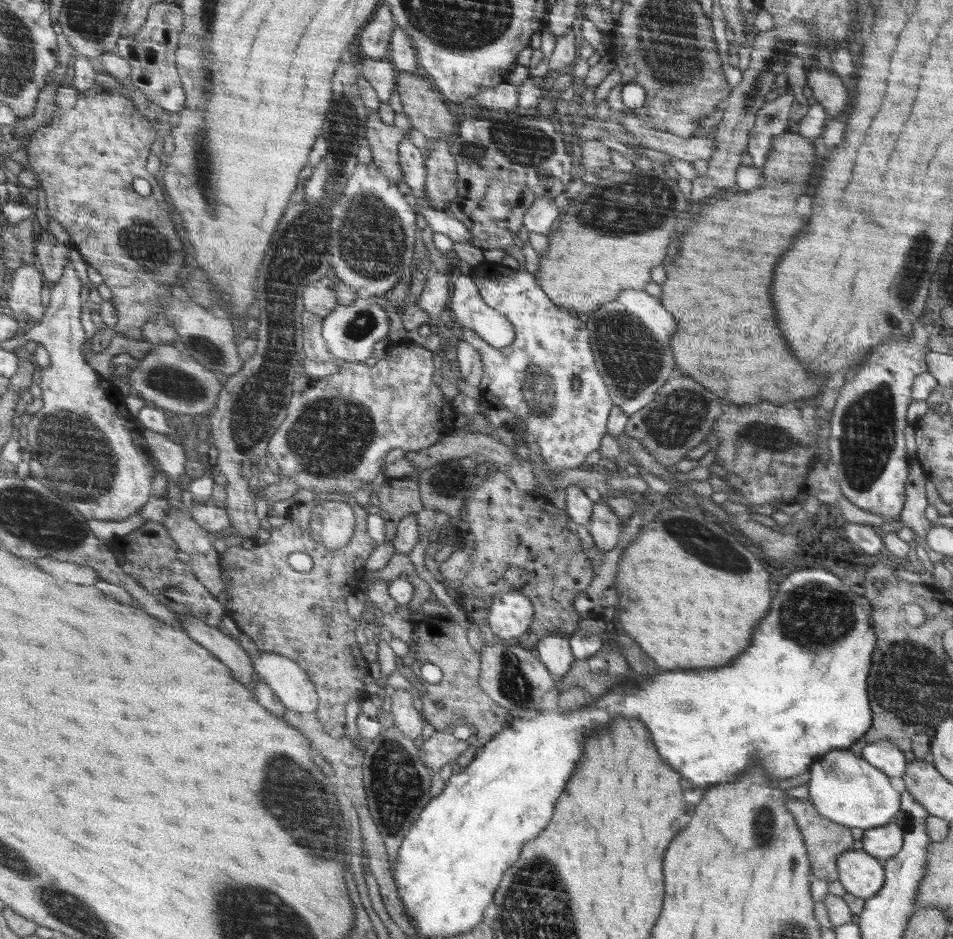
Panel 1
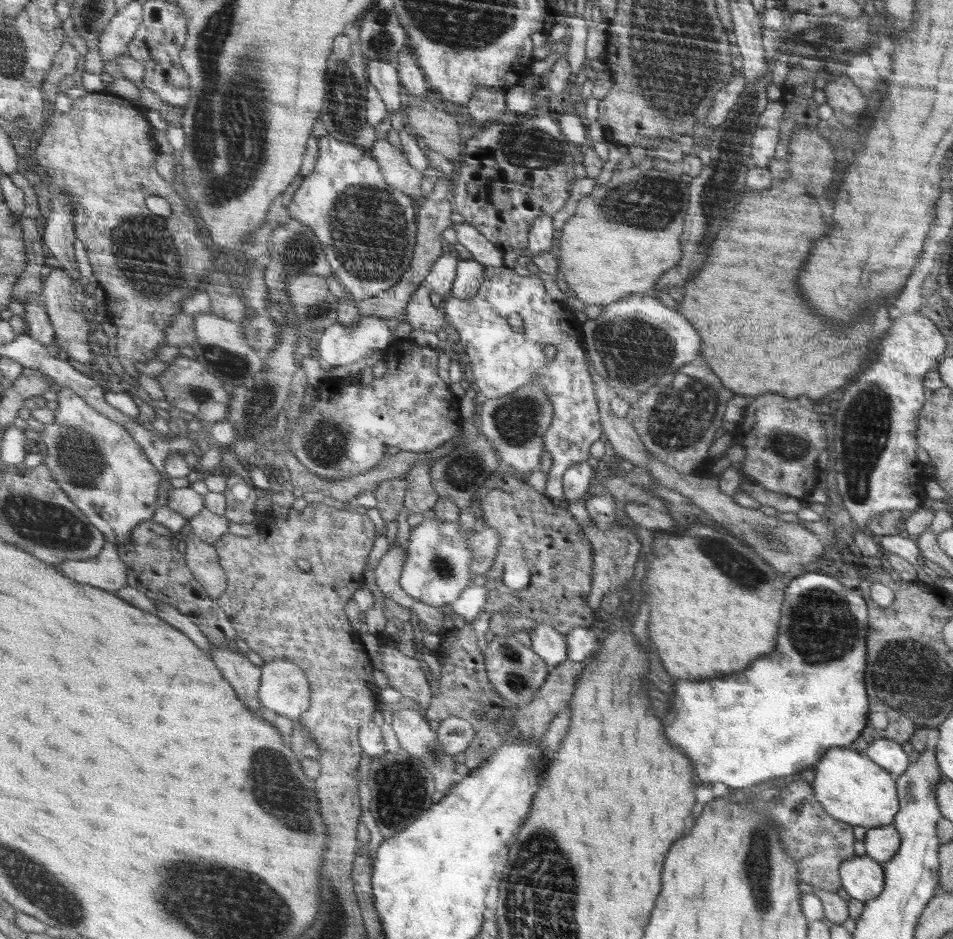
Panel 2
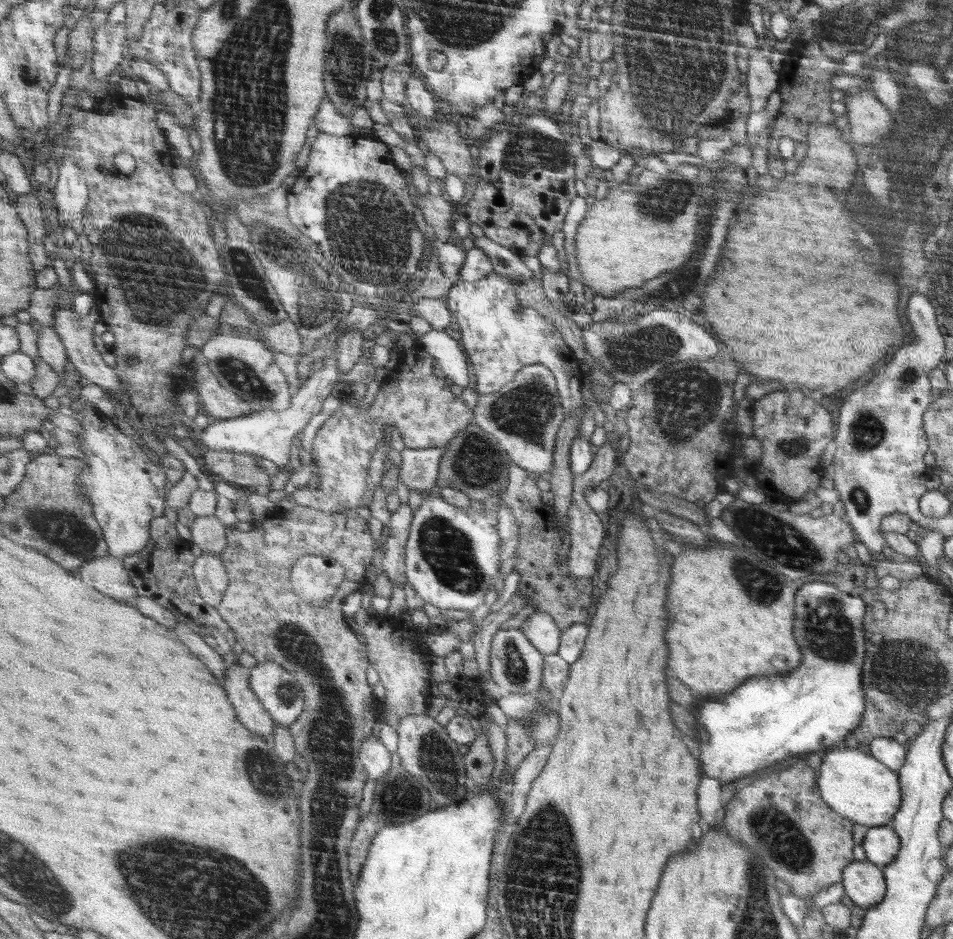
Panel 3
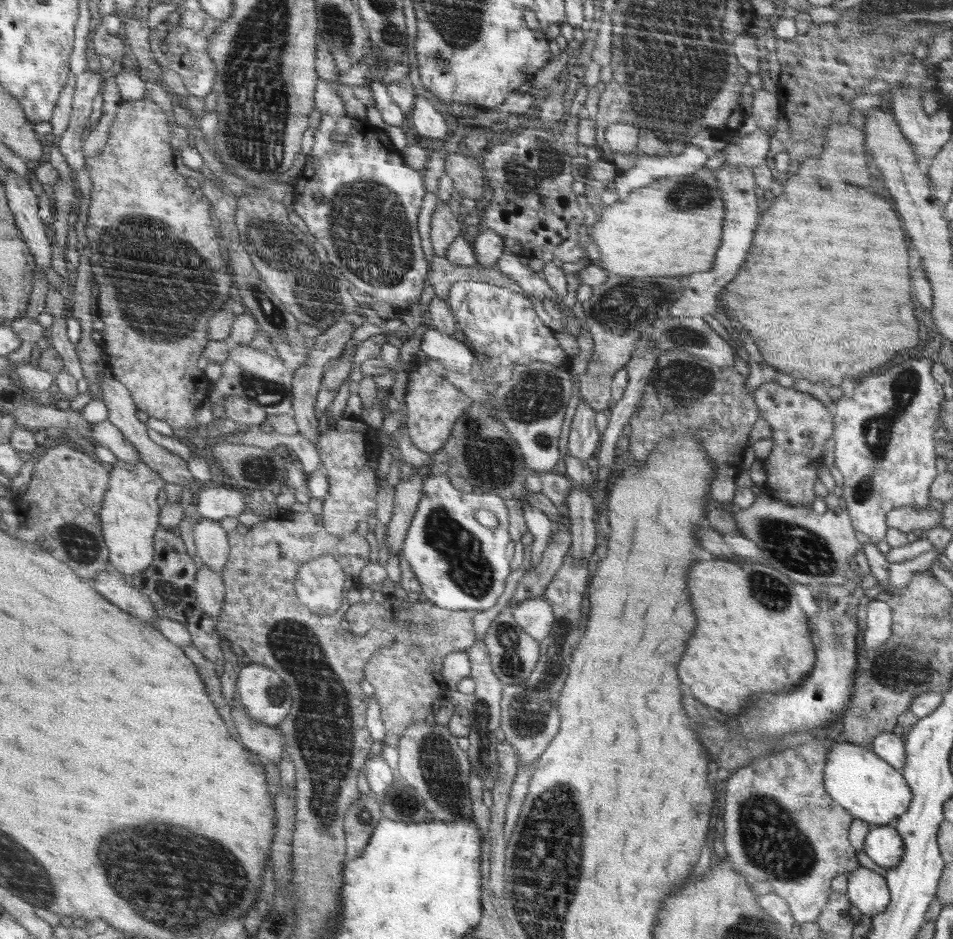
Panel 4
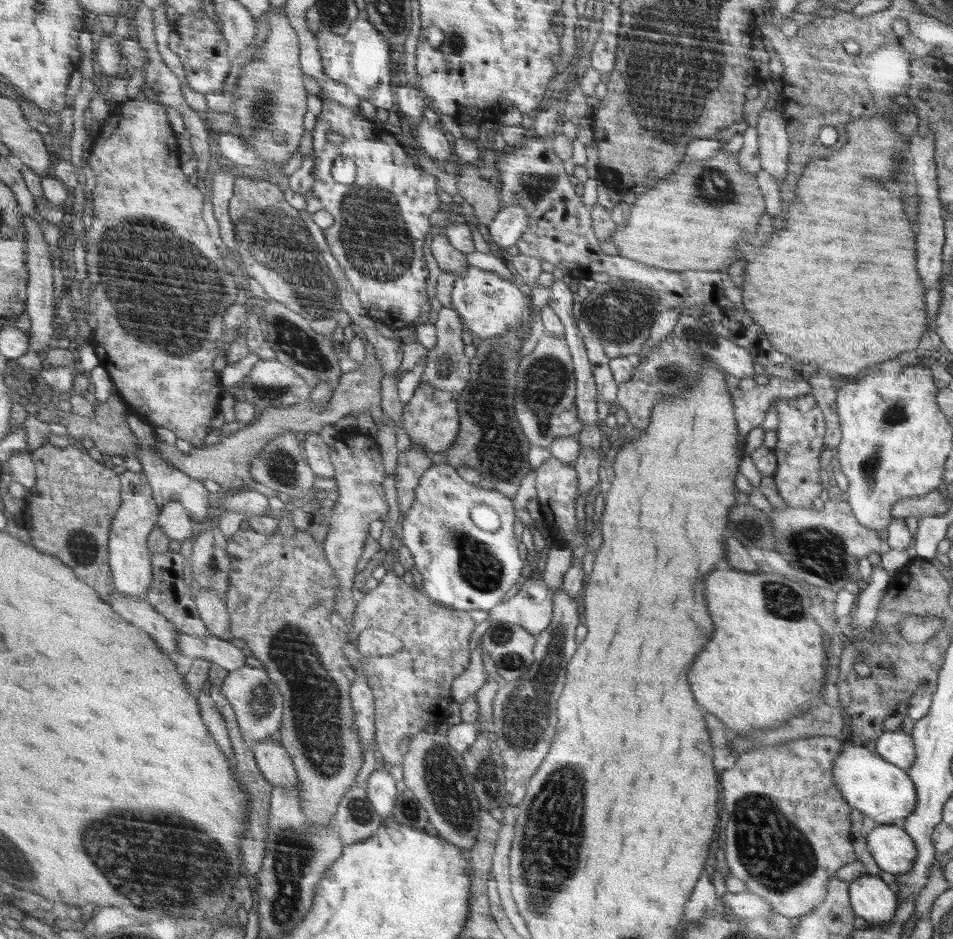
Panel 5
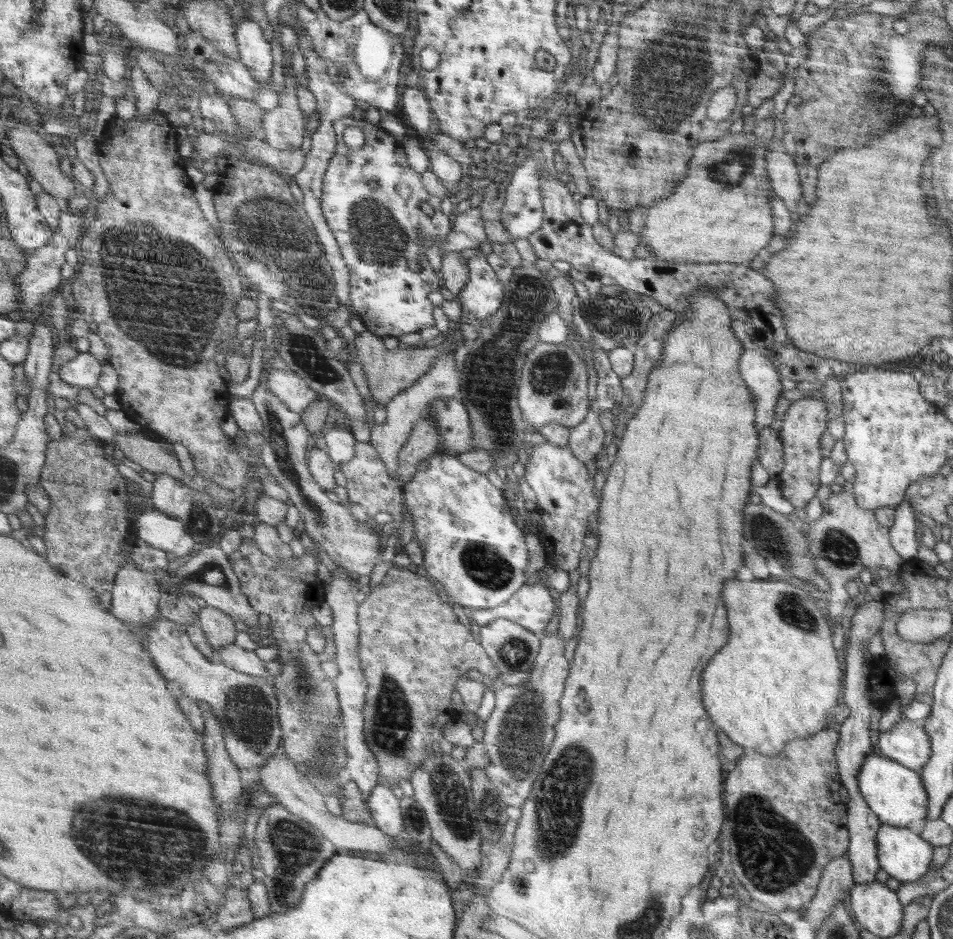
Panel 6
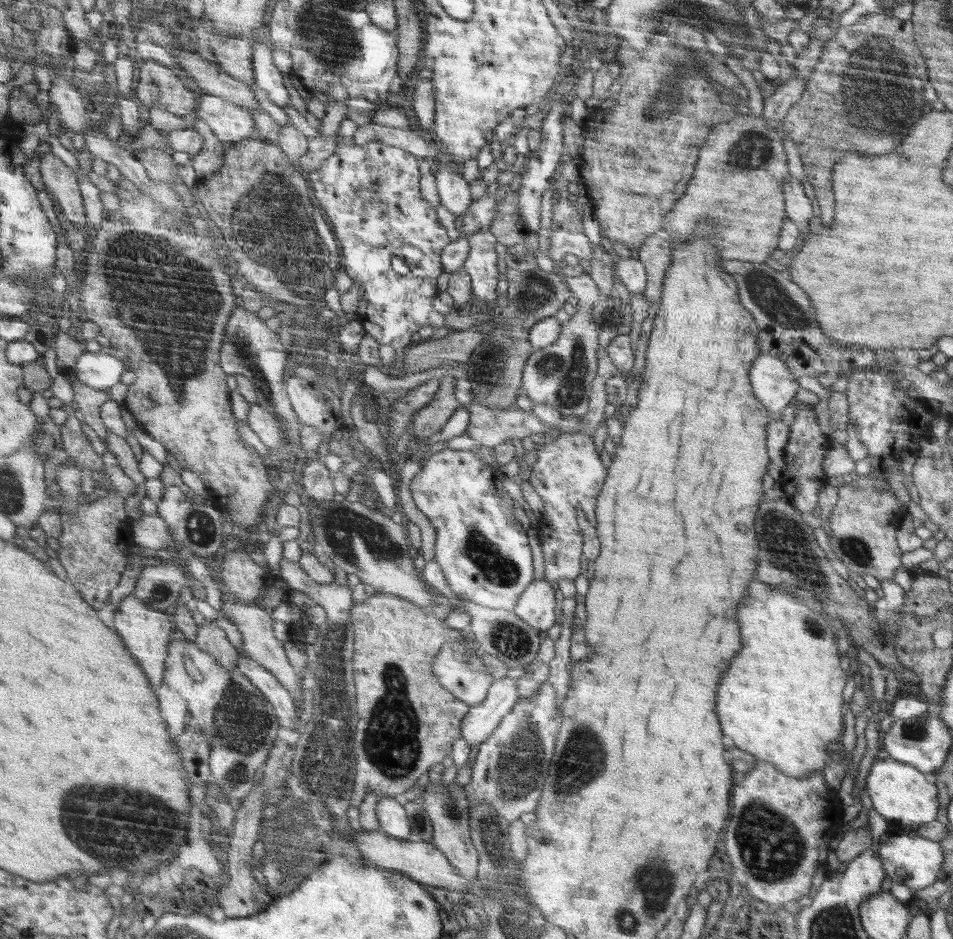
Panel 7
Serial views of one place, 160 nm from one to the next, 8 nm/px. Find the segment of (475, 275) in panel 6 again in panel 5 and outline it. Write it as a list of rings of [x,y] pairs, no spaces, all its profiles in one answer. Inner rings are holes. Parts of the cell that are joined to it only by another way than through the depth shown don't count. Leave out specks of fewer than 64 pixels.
[[[469,265],[461,275],[460,280],[456,280],[451,292],[451,303],[449,304],[460,316],[461,321],[466,324],[466,328],[478,338],[498,338],[507,332],[507,330],[519,330],[529,322],[529,306],[531,300],[520,290],[516,290],[510,282],[504,282],[500,276],[494,272],[486,271]]]

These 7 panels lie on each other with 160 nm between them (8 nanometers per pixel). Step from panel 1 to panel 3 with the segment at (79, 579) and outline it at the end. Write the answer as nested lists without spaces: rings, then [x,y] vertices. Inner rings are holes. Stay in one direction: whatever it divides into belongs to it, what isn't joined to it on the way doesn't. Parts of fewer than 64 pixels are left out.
[[[102,556],[84,564],[76,572],[78,576],[82,576],[82,580],[94,584],[94,588],[98,588],[106,596],[133,605],[138,592],[123,562],[114,556]]]

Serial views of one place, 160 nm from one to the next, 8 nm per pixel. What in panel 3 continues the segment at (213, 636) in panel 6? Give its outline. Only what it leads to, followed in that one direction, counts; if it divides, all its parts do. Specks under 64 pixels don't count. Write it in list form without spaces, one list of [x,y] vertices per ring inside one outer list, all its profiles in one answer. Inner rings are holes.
[[[203,552],[198,558],[194,558],[190,570],[193,572],[199,595],[209,605],[216,606],[229,586],[222,560],[216,554]]]

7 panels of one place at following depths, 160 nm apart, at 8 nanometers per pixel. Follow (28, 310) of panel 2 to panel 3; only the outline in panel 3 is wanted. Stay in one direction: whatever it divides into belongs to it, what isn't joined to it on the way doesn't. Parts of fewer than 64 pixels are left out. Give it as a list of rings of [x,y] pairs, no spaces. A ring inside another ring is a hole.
[[[41,327],[37,331],[37,345],[38,357],[50,365],[56,374],[65,378],[65,366],[68,366],[70,362],[56,331],[50,327]]]

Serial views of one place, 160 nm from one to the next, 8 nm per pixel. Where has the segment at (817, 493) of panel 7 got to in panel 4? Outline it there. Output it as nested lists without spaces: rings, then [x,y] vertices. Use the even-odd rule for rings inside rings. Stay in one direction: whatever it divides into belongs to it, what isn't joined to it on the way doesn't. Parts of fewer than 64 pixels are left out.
[[[768,381],[761,384],[753,393],[753,399],[760,409],[762,420],[766,420],[772,430],[773,447],[771,454],[764,460],[767,479],[763,490],[766,490],[772,497],[790,505],[811,506],[812,500],[819,495],[816,494],[814,486],[816,486],[816,482],[822,480],[822,466],[825,464],[825,443],[834,440],[835,408],[827,408],[826,404],[815,399],[810,393],[798,391],[779,381]]]

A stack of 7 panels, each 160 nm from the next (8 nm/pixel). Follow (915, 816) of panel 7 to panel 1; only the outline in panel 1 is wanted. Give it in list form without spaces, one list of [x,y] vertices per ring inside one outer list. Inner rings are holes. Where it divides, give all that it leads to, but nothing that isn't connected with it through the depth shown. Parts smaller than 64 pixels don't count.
[[[836,750],[825,755],[808,770],[807,796],[822,816],[838,825],[860,829],[874,829],[892,822],[901,808],[901,794],[890,785],[890,777],[848,750]]]

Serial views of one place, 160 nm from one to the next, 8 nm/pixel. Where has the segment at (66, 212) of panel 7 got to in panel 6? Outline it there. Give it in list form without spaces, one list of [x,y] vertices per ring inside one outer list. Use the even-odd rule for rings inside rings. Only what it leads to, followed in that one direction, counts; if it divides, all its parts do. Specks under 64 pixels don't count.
[[[13,119],[10,123],[12,128],[6,138],[10,148],[22,164],[26,164],[32,179],[37,180],[45,192],[58,198],[58,203],[62,200],[66,206],[68,192],[74,192],[74,184],[66,182],[64,174],[58,168],[58,154],[52,148],[54,146],[63,149],[62,143],[57,141],[57,144],[48,144],[34,130],[30,130],[26,122]]]

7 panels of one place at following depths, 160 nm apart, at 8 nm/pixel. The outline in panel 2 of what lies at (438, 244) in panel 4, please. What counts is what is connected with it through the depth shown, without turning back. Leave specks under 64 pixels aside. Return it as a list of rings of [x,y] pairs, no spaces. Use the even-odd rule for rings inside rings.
[[[380,137],[372,146],[371,154],[374,161],[381,164],[381,172],[390,185],[410,193],[419,202],[425,197],[420,190],[421,180],[425,176],[414,170],[404,153],[392,146],[387,139]]]

